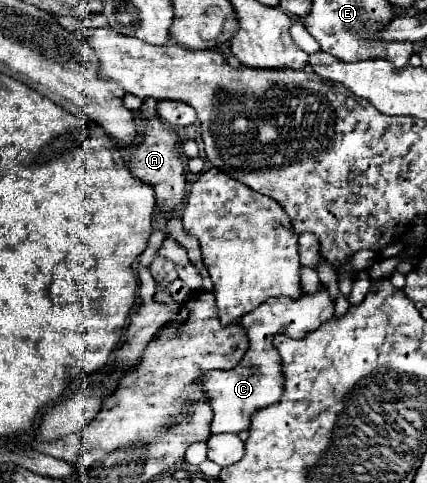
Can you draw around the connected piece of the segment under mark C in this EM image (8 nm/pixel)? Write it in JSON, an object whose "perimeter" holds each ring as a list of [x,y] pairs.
{"perimeter":[[[321,288],[317,294],[303,294],[297,300],[291,298],[277,298],[267,304],[261,304],[243,320],[239,320],[239,326],[245,328],[249,346],[241,358],[241,362],[231,370],[211,370],[207,376],[201,376],[199,384],[203,386],[205,398],[213,408],[213,434],[221,432],[233,432],[239,434],[241,430],[249,428],[249,420],[255,410],[273,404],[283,394],[281,386],[281,368],[275,362],[275,346],[273,336],[285,334],[295,340],[307,336],[309,332],[315,332],[315,328],[321,328],[323,322],[331,320],[333,316],[333,300],[329,298],[327,288]]]}

